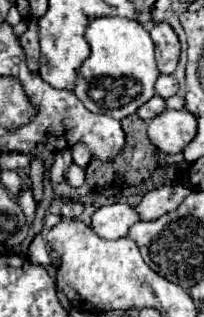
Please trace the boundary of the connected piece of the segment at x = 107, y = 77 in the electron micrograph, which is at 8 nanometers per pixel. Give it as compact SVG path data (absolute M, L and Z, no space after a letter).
M94 17L86 25L86 41L90 55L82 61L74 85L76 97L92 113L124 119L134 115L154 95L154 83L160 75L154 61L154 41L148 31L132 19L124 17Z

